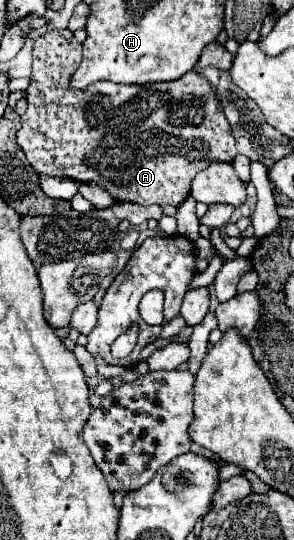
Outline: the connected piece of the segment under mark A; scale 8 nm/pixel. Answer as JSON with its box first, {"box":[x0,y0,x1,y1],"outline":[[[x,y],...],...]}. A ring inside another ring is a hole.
{"box":[16,29,238,207],"outline":[[[52,29],[48,33],[44,33],[42,37],[38,37],[34,41],[34,65],[32,65],[32,77],[30,77],[30,85],[28,85],[28,109],[22,115],[22,127],[16,135],[16,141],[20,145],[20,149],[24,151],[28,163],[32,165],[32,169],[38,175],[48,175],[48,177],[70,177],[74,181],[80,183],[96,183],[100,187],[104,187],[114,199],[120,201],[132,201],[138,205],[160,205],[160,207],[168,207],[174,205],[178,207],[188,195],[190,195],[190,183],[194,179],[194,175],[202,169],[206,169],[206,165],[214,163],[214,161],[226,161],[230,163],[238,154],[236,145],[234,145],[234,137],[230,131],[230,123],[226,121],[224,113],[222,113],[222,105],[218,101],[218,97],[214,95],[212,87],[206,83],[206,79],[194,71],[188,71],[184,77],[176,79],[176,81],[168,81],[168,83],[150,83],[150,85],[122,85],[122,83],[112,83],[112,81],[98,81],[90,87],[86,87],[84,91],[78,91],[70,85],[70,77],[72,77],[72,65],[78,65],[82,57],[82,43],[76,41],[74,33],[70,29]]]}

